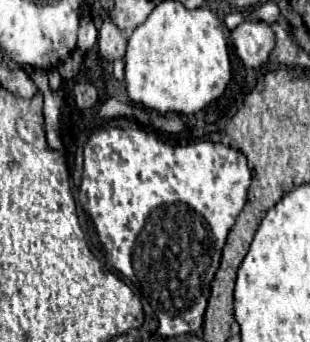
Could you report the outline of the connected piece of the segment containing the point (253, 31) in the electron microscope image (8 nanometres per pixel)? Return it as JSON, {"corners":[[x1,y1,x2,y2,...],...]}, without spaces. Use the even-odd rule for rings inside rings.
{"corners":[[244,22,232,30,236,54,248,68,264,64,276,46,276,36,266,22]]}

